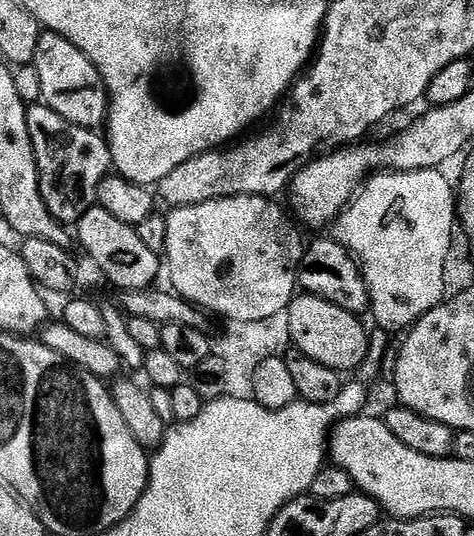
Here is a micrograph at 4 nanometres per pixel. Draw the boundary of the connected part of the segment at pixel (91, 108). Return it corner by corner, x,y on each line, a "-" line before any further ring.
43,31
36,43
33,64
40,74
42,101
52,111
56,111
56,115
85,129
97,130
105,126
110,111
110,94
94,64
75,45
60,35

